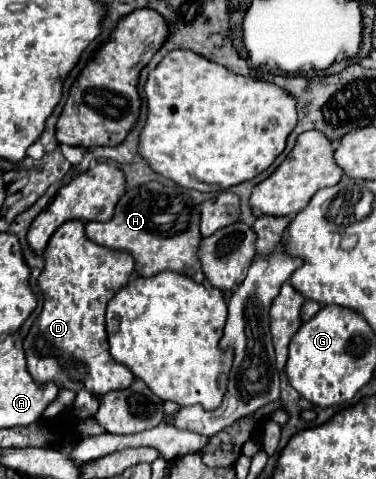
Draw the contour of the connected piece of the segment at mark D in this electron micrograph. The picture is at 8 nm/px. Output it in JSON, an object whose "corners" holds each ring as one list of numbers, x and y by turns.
{"corners":[[69,220,57,228,45,248,45,270,39,276,39,288,45,292,45,306,41,316,35,320,31,332,25,338,25,356,27,368,35,382,55,382,59,388,67,388,73,392,87,390,103,396,111,390,121,390,133,384,135,376,125,368,125,364,117,364,109,356,109,342,105,332,105,306,111,296,121,290,135,272,135,260,123,252,113,250,95,242,89,242,85,236,85,226,81,220]]}

